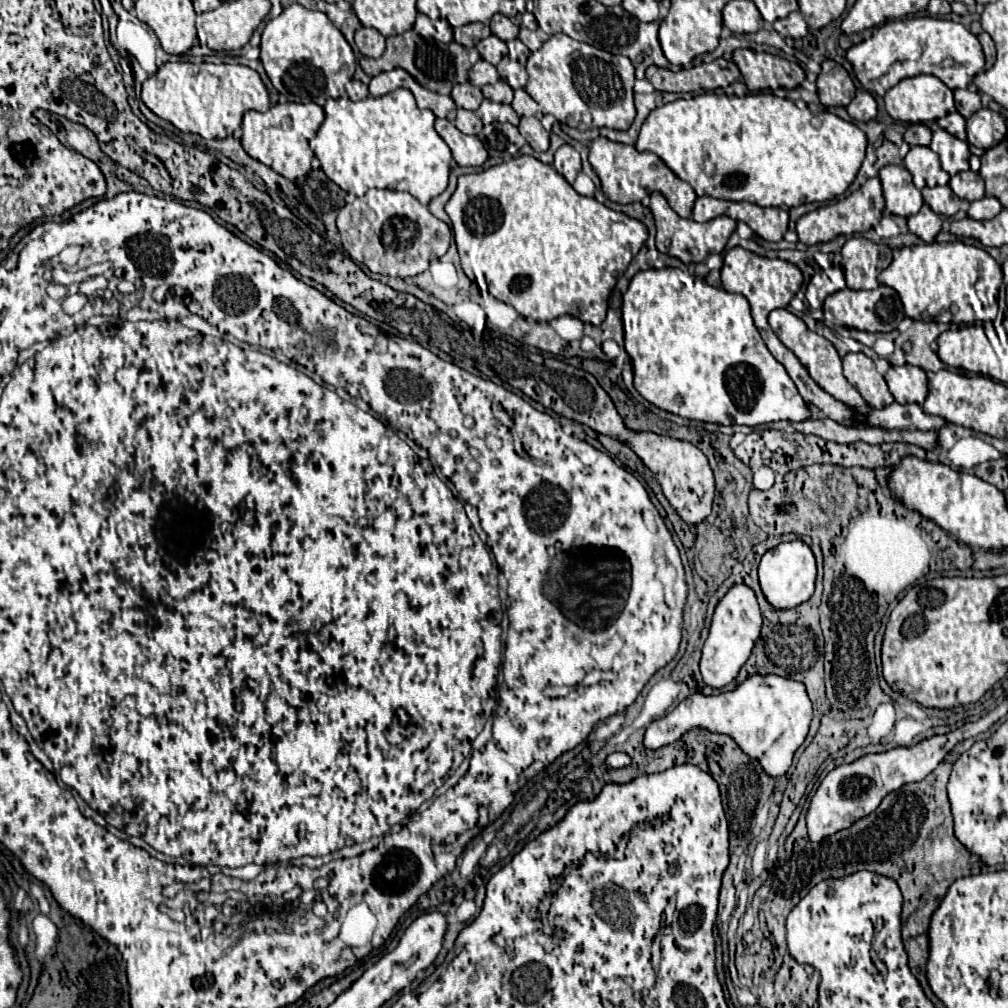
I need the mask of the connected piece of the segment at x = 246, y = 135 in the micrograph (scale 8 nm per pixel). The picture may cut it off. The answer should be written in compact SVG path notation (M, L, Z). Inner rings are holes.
M295 102L275 104L267 112L249 110L243 116L241 144L251 158L273 168L277 174L296 181L305 177L305 174L311 170L313 152L309 148L309 138L315 136L315 132L323 124L323 118L325 118L323 108L313 102L309 102L309 104L295 104Z

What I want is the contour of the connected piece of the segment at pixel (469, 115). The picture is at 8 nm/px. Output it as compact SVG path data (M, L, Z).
M459 108L459 110L457 110L455 126L457 126L463 134L479 134L479 132L481 132L481 128L483 128L483 123L479 118L477 118L477 114L475 114L475 112Z

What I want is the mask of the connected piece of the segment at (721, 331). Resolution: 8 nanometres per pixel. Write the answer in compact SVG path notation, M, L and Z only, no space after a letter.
M661 268L661 270L645 270L645 272L637 272L627 288L627 292L623 294L623 330L624 330L624 348L633 362L633 384L635 390L649 400L651 404L655 404L661 410L673 412L681 418L687 420L699 420L699 422L713 422L717 425L745 425L745 426L761 426L773 420L789 420L789 422L803 422L811 418L811 412L805 404L805 400L801 398L801 394L797 392L793 380L787 376L785 368L771 356L771 352L767 350L765 342L761 340L759 332L755 330L751 312L749 312L749 302L745 300L745 296L741 294L731 294L723 288L715 288L709 286L701 276L693 276L689 272L683 272L679 268Z

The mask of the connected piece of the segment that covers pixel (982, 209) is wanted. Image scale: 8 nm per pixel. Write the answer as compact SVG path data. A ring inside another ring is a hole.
M985 196L985 198L981 198L981 200L971 202L971 208L969 208L967 214L969 214L969 218L973 218L973 220L989 220L989 218L997 216L1001 210L1003 210L1003 206L1001 206L1001 202L999 202L997 198Z

